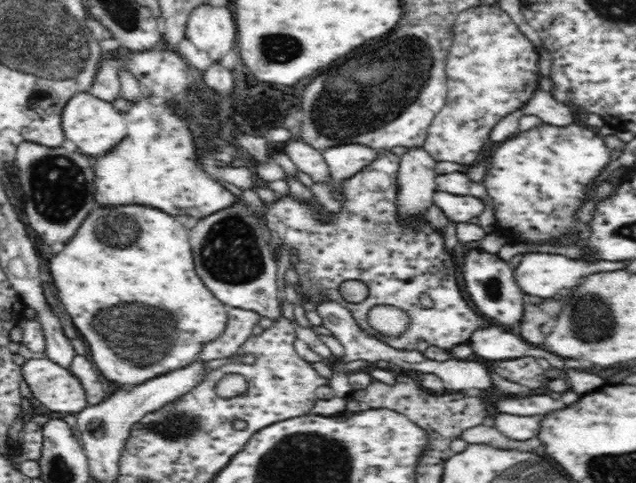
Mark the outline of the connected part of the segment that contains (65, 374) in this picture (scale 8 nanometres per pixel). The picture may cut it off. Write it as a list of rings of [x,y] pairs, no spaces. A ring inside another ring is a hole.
[[[34,356],[22,365],[22,377],[37,398],[51,412],[77,414],[87,407],[81,380],[47,356]]]

